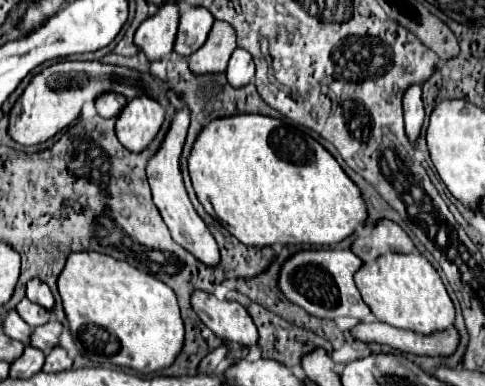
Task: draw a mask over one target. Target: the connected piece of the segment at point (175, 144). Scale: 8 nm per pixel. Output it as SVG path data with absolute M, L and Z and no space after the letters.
M183 103L181 109L175 113L169 131L159 147L159 151L147 161L147 179L151 185L151 193L153 193L153 203L157 205L157 209L161 211L163 221L167 223L171 237L185 247L187 251L191 251L193 255L197 255L197 259L201 259L207 265L217 265L219 263L219 249L217 243L211 235L211 231L207 229L207 225L203 223L203 219L197 215L197 211L193 209L183 179L181 179L181 171L179 171L179 153L183 149L185 143L185 135L187 135L187 127L189 127L189 107Z

